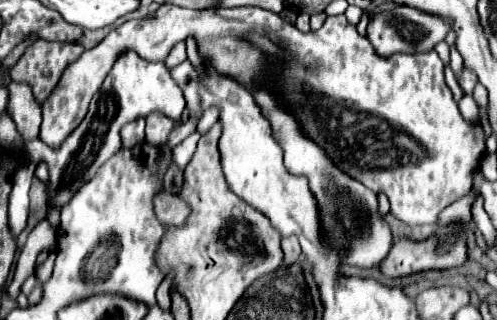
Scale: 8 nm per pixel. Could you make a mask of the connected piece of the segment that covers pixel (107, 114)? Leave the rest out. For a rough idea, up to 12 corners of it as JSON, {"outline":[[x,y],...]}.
{"outline":[[123,53],[81,125],[53,151],[47,205],[63,207],[121,151],[121,127],[185,97],[163,61]]}

